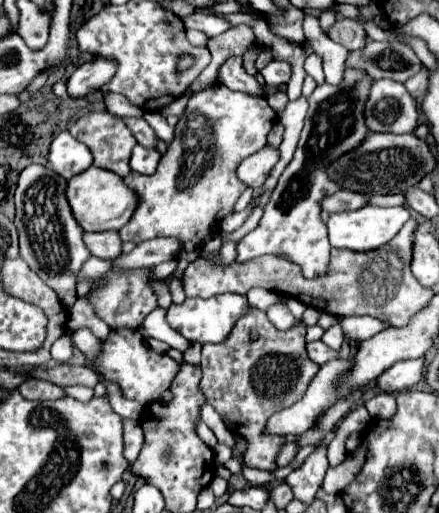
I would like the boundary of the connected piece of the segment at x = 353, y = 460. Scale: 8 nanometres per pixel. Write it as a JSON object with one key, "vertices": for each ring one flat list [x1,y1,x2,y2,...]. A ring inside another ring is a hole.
{"vertices":[[360,445,356,451,348,453,346,459,344,459,340,465,330,467,330,469,326,471,322,489,324,489,326,493,332,493,332,495,342,493,344,487,348,487,348,483,352,483,352,479,356,477,356,473,358,473,360,467,364,465,364,459,366,459,366,445]]}

